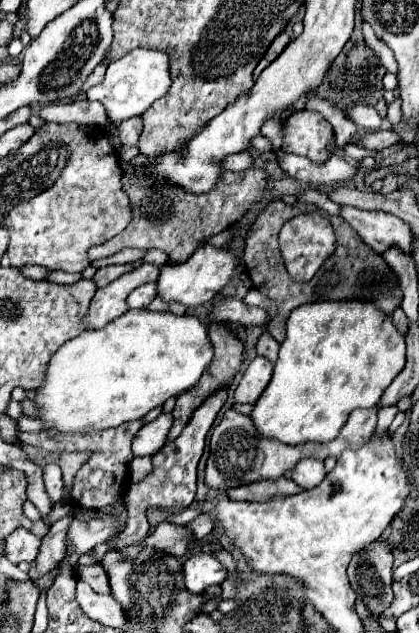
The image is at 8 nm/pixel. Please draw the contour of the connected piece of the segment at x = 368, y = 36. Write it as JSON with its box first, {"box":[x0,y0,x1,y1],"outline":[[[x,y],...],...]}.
{"box":[362,21,398,74],"outline":[[[367,21],[362,23],[362,32],[365,42],[377,53],[381,64],[389,73],[398,74],[397,62],[393,51],[375,35],[371,25]]]}

